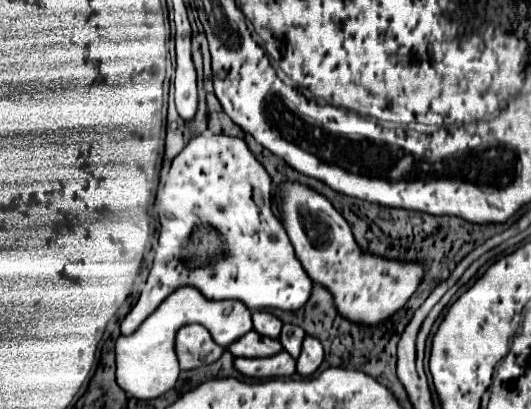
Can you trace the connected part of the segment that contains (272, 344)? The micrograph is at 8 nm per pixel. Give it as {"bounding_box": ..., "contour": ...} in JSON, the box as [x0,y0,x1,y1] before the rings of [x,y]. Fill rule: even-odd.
{"bounding_box":[228,331,282,357],"contour":[[[250,331],[234,341],[228,351],[236,357],[272,357],[282,351],[282,345],[278,339],[268,339],[266,335]]]}

